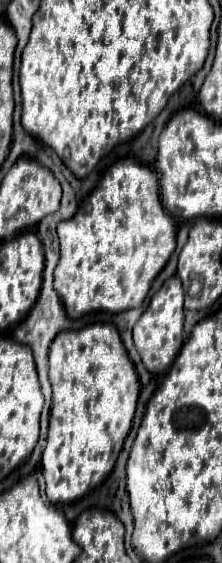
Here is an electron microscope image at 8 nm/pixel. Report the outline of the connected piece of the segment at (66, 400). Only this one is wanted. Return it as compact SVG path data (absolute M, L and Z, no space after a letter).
M96 324L82 330L66 330L52 342L48 378L52 384L52 410L48 440L42 454L42 472L46 480L46 496L50 502L74 502L88 490L100 486L112 472L124 440L132 428L132 418L140 394L140 382L126 348L114 324Z

